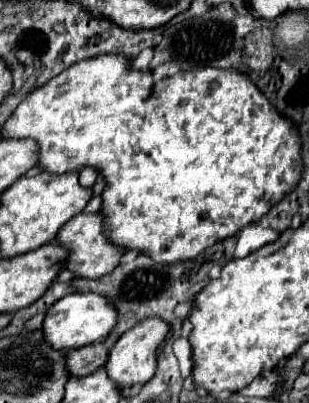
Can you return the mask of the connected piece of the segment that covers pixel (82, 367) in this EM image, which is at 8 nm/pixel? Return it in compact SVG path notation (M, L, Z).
M97 342L97 344L83 346L79 350L69 350L67 366L71 376L87 376L87 374L93 374L97 368L105 366L107 356L109 356L109 350L101 342Z

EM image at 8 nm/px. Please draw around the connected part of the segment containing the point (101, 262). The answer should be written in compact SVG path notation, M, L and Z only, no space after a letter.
M77 214L73 220L69 220L55 238L57 244L63 244L69 250L67 258L67 270L75 272L79 278L101 278L109 272L113 272L119 266L121 256L125 250L121 246L115 246L103 230L103 214Z

